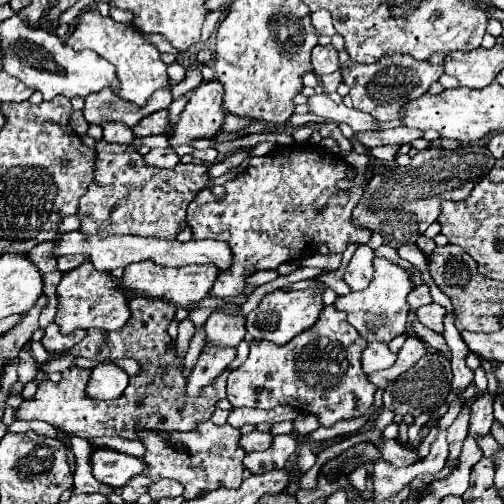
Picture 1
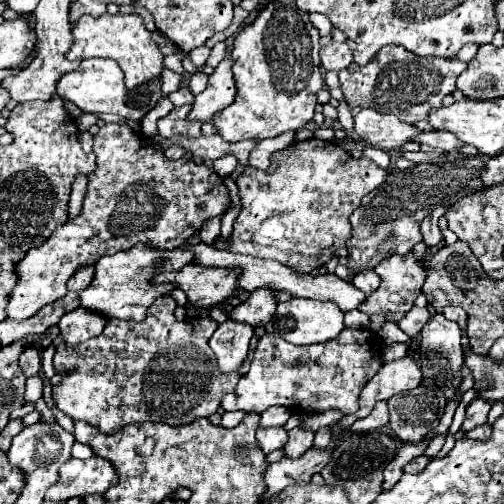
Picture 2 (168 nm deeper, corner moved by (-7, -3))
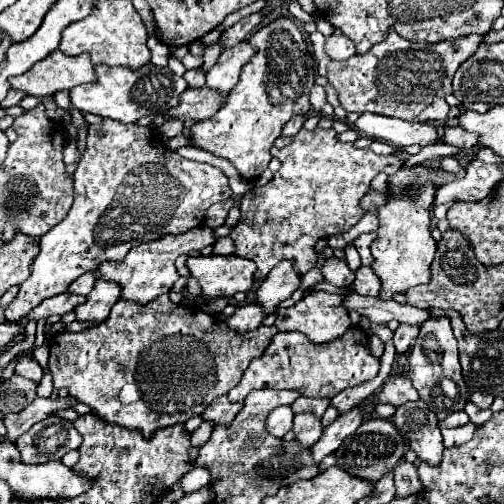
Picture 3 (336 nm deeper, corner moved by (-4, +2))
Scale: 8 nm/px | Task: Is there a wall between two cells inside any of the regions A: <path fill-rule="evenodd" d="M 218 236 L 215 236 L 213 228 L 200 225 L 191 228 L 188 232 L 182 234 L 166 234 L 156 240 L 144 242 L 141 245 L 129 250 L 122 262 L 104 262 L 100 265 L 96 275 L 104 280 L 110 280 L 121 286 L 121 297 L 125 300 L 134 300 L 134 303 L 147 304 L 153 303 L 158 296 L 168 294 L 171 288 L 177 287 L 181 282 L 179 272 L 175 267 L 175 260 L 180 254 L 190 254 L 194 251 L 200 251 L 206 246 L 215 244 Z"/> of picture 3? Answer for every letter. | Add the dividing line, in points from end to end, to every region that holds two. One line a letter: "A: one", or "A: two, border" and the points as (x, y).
A: one

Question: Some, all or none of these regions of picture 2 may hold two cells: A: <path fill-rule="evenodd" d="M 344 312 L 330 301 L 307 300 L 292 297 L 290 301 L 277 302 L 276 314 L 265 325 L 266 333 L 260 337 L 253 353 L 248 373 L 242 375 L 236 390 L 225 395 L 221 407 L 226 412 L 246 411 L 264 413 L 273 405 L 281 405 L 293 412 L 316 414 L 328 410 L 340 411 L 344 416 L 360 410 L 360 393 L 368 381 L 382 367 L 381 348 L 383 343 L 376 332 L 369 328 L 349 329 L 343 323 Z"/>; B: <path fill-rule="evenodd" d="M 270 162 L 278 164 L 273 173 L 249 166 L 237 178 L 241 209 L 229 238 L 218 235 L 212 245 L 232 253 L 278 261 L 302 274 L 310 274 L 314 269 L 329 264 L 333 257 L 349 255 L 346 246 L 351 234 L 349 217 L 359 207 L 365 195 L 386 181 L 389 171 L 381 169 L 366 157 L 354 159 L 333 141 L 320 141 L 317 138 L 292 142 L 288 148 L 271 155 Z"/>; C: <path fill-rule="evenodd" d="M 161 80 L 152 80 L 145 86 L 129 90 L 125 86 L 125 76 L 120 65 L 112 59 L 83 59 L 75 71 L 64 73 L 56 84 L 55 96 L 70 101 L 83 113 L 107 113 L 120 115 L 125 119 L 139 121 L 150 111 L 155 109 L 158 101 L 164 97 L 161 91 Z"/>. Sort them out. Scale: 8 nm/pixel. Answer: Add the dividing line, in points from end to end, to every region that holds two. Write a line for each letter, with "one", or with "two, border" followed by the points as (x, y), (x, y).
A: two, border (345, 328), (327, 341), (304, 345), (293, 344), (280, 336), (266, 333)
B: one
C: one

